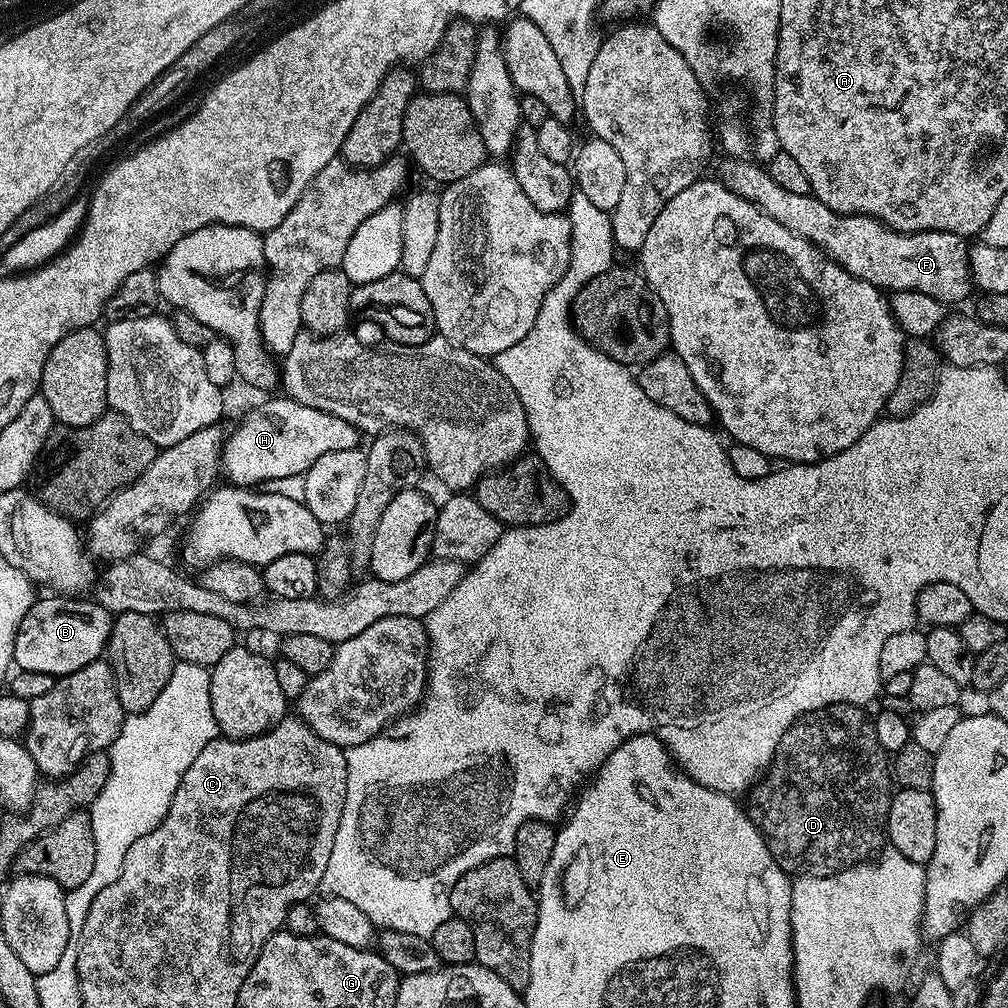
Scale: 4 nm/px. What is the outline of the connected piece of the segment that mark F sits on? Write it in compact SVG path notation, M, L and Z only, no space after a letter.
M740 158L735 162L729 163L732 165L725 170L724 176L722 175L722 183L725 184L734 194L746 198L751 204L755 204L756 207L761 208L766 215L770 218L774 218L774 222L782 222L782 226L786 226L786 230L794 230L794 234L798 234L802 238L809 240L815 248L819 248L820 251L825 252L825 254L827 254L835 264L841 264L841 266L850 274L854 274L858 278L870 282L876 288L881 290L889 290L888 288L892 288L891 291L893 293L914 290L918 294L930 294L934 299L941 301L948 306L958 303L959 300L966 299L968 291L973 291L974 285L972 283L972 271L968 269L968 254L970 248L966 243L965 237L955 236L952 232L895 232L892 228L888 228L885 224L881 224L880 221L870 218L869 216L851 216L850 214L835 212L834 210L830 210L830 206L826 206L816 196L811 194L807 196L803 196L802 194L790 194L790 190L782 190L782 186L778 186L778 184L770 178L767 167L761 166L759 163L753 162L751 159L749 160L750 161L748 161L748 158Z

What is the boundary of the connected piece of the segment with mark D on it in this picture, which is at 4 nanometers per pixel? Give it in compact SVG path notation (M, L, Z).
M831 704L825 708L819 708L817 712L810 712L806 716L801 716L796 723L790 726L790 730L786 730L786 734L782 734L782 738L776 747L776 753L772 755L771 764L746 793L748 816L754 822L756 829L762 834L762 838L767 842L770 854L778 862L780 869L788 873L789 877L832 876L843 868L851 868L875 857L885 843L888 807L892 801L894 781L890 775L889 753L885 752L883 746L878 742L878 734L874 734L874 726L869 713L866 714L864 711L863 707L854 704Z

